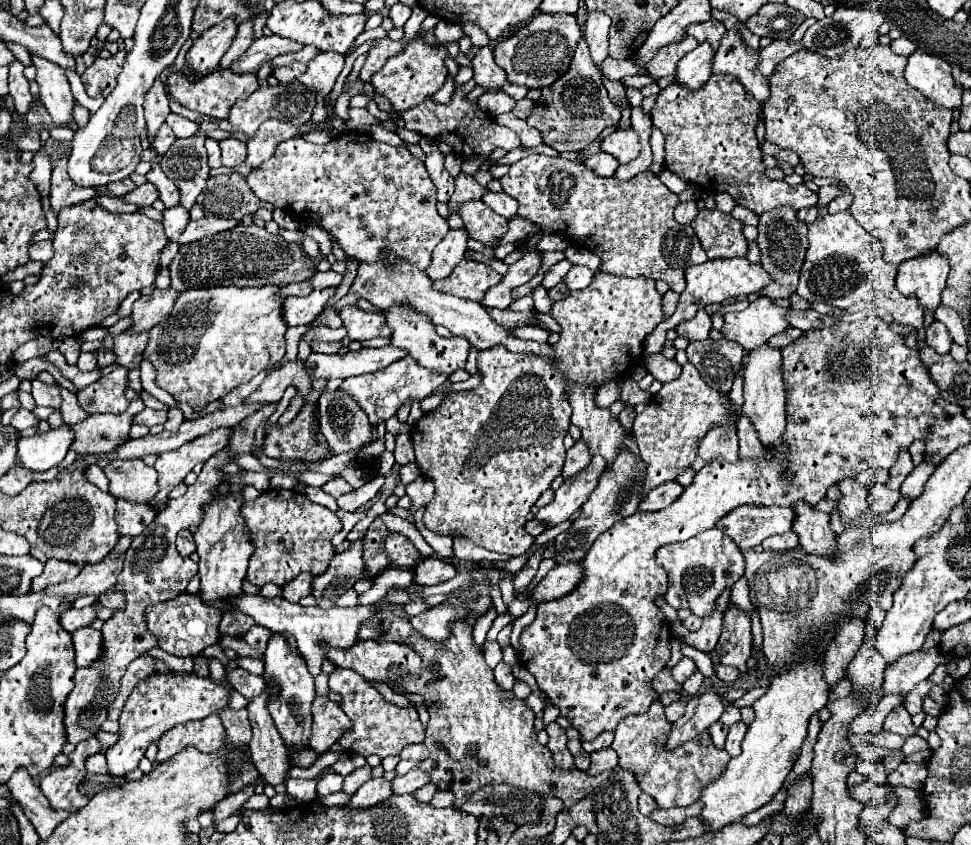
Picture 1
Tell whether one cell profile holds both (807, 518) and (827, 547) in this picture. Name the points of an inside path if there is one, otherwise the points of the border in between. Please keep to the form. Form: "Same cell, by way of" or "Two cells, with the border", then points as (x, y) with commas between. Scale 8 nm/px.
Same cell, by way of (826, 528)

